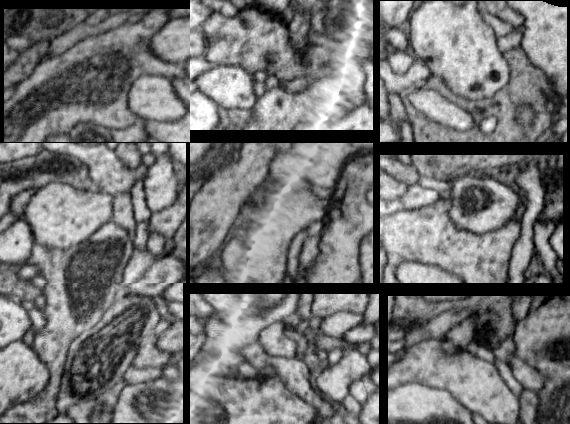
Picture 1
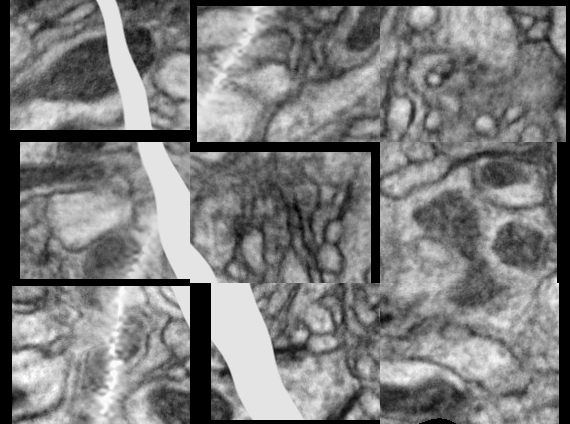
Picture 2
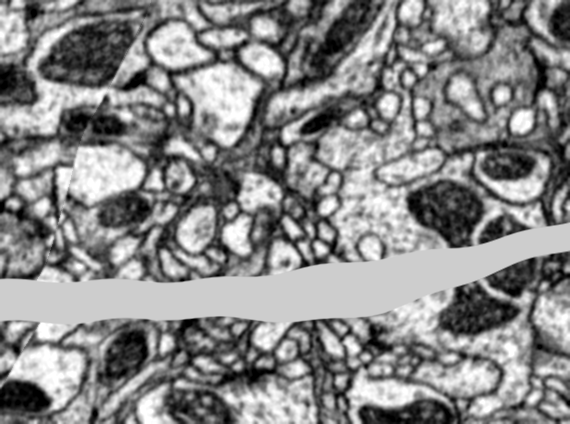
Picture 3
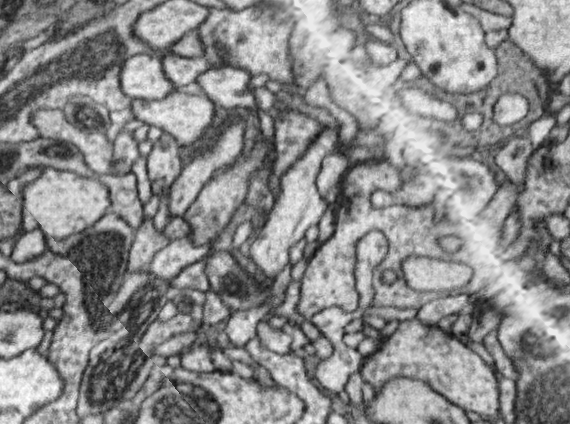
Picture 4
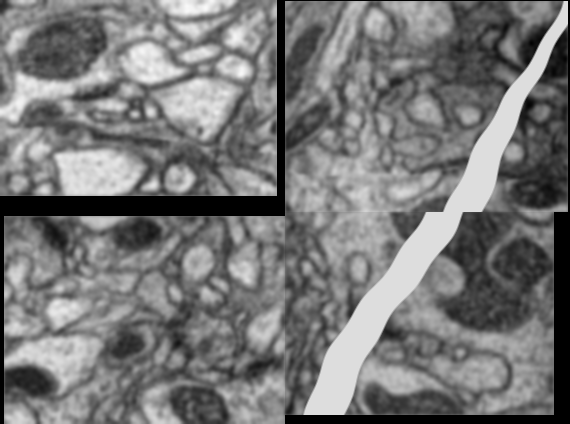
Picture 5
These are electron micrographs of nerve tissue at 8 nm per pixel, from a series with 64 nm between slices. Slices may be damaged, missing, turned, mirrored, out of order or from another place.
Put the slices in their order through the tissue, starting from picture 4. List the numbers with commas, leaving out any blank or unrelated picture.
4, 1, 2, 3, 5

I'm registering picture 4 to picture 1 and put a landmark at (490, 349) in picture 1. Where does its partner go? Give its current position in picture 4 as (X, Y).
(476, 340)

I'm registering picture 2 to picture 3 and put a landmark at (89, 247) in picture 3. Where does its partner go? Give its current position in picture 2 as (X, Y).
(80, 294)

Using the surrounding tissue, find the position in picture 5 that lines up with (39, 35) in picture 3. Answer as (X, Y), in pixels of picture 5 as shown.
(7, 29)

